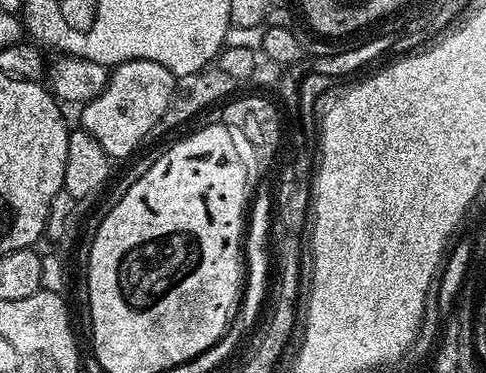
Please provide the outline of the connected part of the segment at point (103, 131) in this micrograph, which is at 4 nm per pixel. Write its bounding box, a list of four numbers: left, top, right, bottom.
[80,60,175,158]

